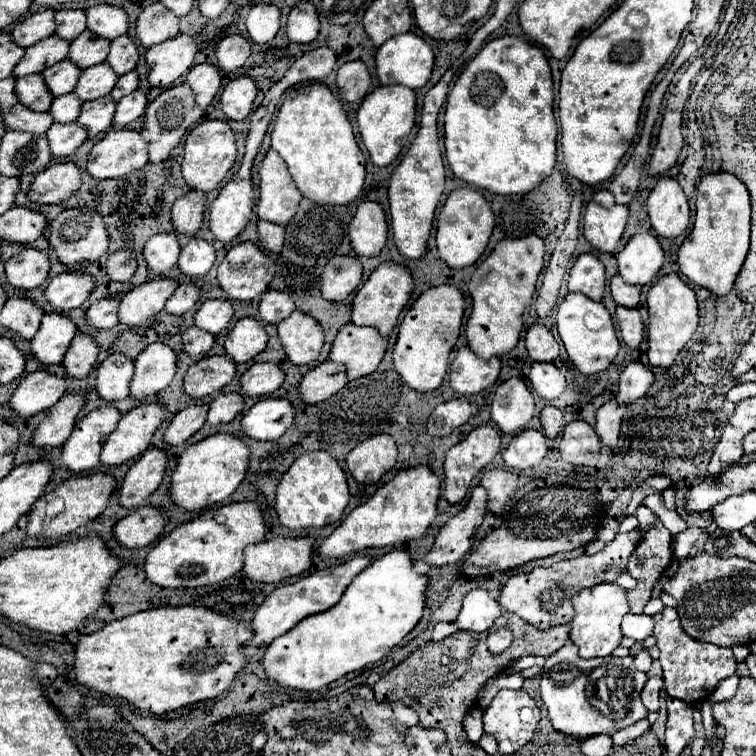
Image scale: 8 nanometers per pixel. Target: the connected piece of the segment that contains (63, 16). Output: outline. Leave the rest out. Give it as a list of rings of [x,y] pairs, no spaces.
[[[79,9],[57,11],[55,23],[57,23],[57,29],[53,35],[59,39],[73,41],[77,35],[81,35],[85,31],[85,11],[79,11]]]

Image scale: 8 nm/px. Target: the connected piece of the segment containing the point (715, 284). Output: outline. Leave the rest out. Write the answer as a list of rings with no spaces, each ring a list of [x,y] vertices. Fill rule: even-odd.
[[[709,173],[697,185],[695,225],[679,247],[679,269],[695,285],[705,287],[713,295],[727,295],[749,251],[751,201],[745,185],[729,173]]]

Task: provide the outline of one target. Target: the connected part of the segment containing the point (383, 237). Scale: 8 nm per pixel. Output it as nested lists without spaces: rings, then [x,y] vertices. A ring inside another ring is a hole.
[[[365,201],[349,225],[349,241],[359,257],[375,257],[387,243],[387,221],[379,203]]]

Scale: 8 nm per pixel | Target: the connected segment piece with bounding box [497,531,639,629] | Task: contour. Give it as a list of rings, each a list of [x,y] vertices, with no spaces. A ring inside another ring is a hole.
[[[629,531],[625,535],[617,535],[603,551],[595,555],[581,555],[575,559],[559,561],[553,567],[537,567],[531,573],[513,575],[503,585],[497,601],[503,607],[503,611],[515,613],[525,623],[531,623],[537,629],[549,629],[555,625],[569,623],[573,619],[573,607],[569,597],[575,593],[575,589],[591,587],[595,583],[615,581],[615,577],[621,571],[625,571],[627,555],[631,555],[637,541],[639,541],[639,535],[635,535],[635,531]]]

